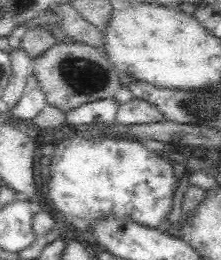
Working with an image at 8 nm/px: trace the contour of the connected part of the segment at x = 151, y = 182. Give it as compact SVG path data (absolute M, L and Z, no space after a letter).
M74 136L53 141L56 149L49 166L47 208L62 213L66 222L80 231L84 239L93 240L94 223L108 216L130 218L151 228L157 228L168 218L179 182L169 160L127 138Z

